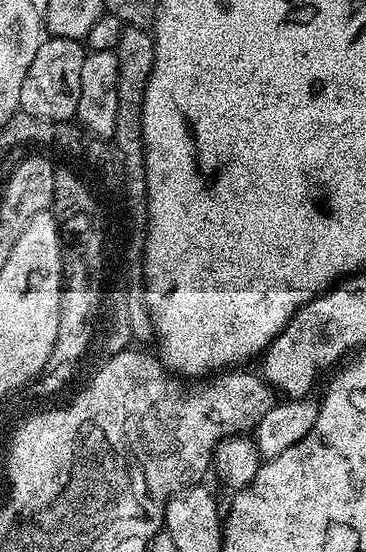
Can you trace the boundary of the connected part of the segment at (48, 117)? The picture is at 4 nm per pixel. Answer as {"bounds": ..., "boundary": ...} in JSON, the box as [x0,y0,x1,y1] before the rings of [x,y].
{"bounds":[20,37,85,123],"boundary":[[[45,37],[30,64],[30,72],[26,72],[26,80],[22,80],[20,110],[44,122],[71,123],[78,112],[78,96],[82,96],[85,53],[85,47],[75,38]]]}

